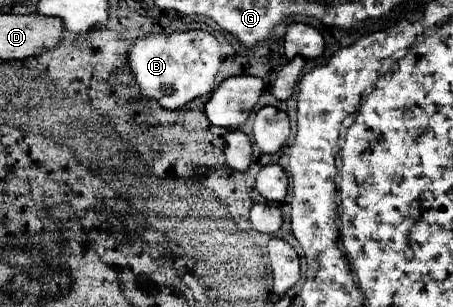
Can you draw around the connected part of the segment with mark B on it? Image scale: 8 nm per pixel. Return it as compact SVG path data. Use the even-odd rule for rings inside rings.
M185 31L171 35L147 35L129 51L129 67L149 99L157 99L165 109L179 109L185 103L215 89L215 73L221 65L217 39L207 31Z

